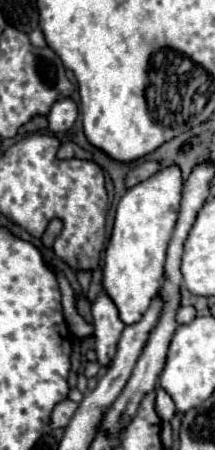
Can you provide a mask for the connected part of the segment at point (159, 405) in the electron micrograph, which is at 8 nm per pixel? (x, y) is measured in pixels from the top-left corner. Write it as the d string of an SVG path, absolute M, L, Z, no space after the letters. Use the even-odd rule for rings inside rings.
M157 386L157 392L155 394L157 394L157 398L155 398L155 410L157 410L159 418L165 420L165 422L169 422L175 416L173 400L169 398L169 394L161 386Z

